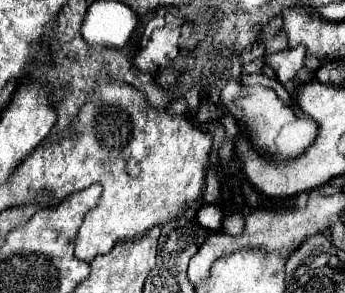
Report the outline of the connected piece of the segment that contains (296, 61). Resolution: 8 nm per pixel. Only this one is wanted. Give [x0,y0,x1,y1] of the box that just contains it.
[266,45,306,83]

